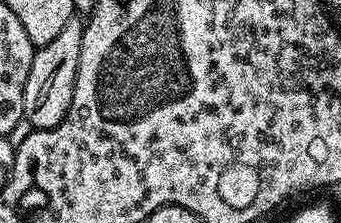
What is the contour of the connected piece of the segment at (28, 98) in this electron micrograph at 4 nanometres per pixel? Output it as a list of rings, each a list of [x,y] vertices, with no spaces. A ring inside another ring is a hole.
[[[70,19],[63,30],[59,30],[47,46],[36,49],[27,74],[27,86],[23,90],[23,110],[27,122],[34,130],[54,128],[63,122],[71,106],[71,94],[75,94],[75,74],[79,70],[79,46],[83,46],[84,23],[80,19]]]

